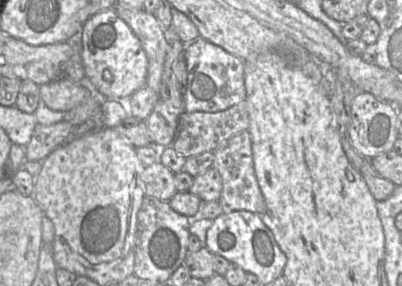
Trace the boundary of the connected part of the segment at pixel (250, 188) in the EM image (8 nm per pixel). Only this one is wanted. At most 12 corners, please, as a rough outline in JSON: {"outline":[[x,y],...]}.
{"outline":[[249,132],[213,153],[223,213],[262,214]]}

